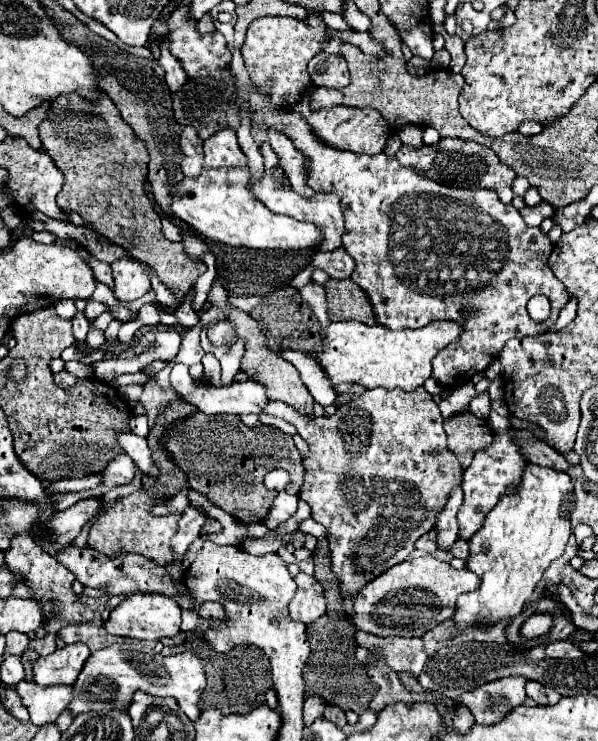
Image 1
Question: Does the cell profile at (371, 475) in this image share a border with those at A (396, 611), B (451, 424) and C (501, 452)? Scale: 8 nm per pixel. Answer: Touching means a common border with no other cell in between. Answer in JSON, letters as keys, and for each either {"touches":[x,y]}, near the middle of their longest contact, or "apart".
{"A":{"touches":[369,582]},"B":{"touches":[448,447]},"C":{"touches":[462,476]}}

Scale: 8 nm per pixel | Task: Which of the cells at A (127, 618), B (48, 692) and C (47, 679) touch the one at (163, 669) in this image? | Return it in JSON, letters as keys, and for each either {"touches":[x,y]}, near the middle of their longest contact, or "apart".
{"A":{"touches":[134,638]},"B":{"touches":[72,697]},"C":{"touches":[81,668]}}

